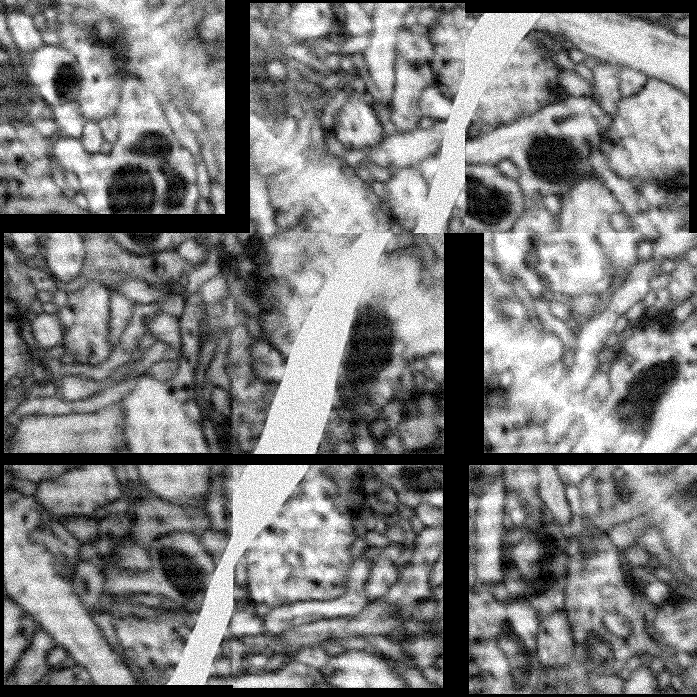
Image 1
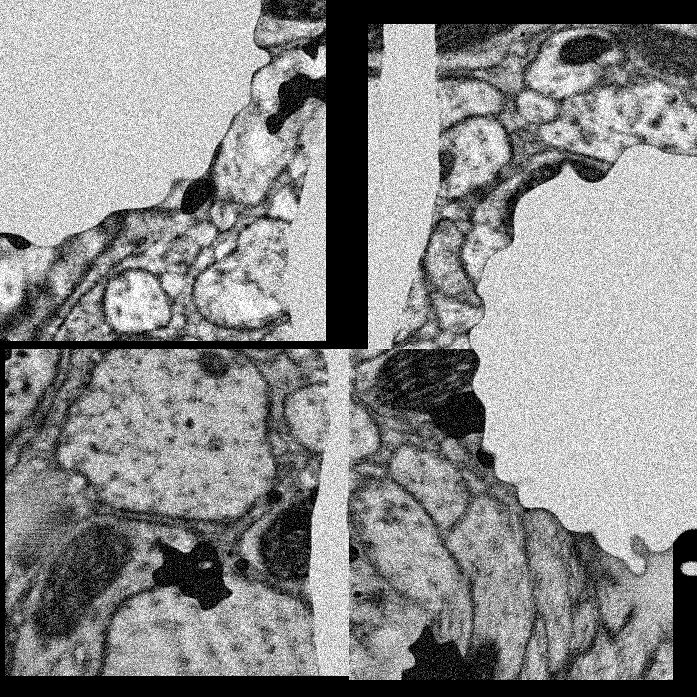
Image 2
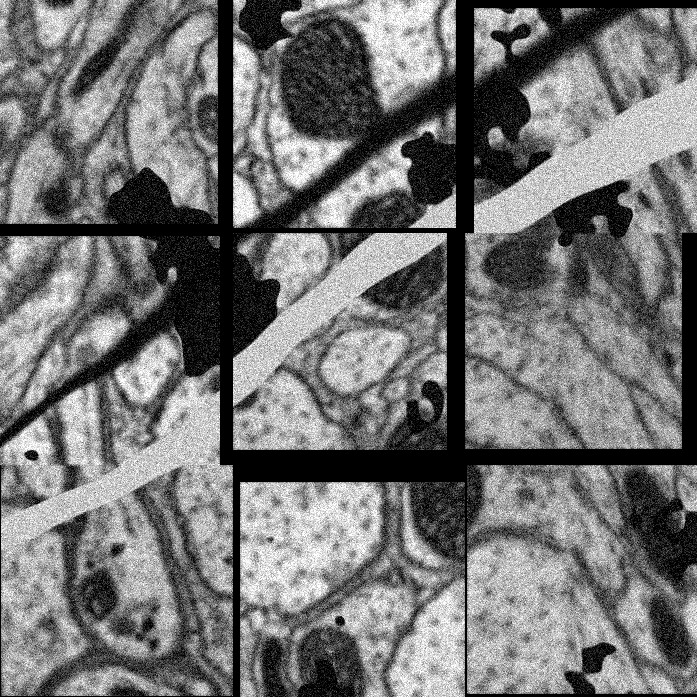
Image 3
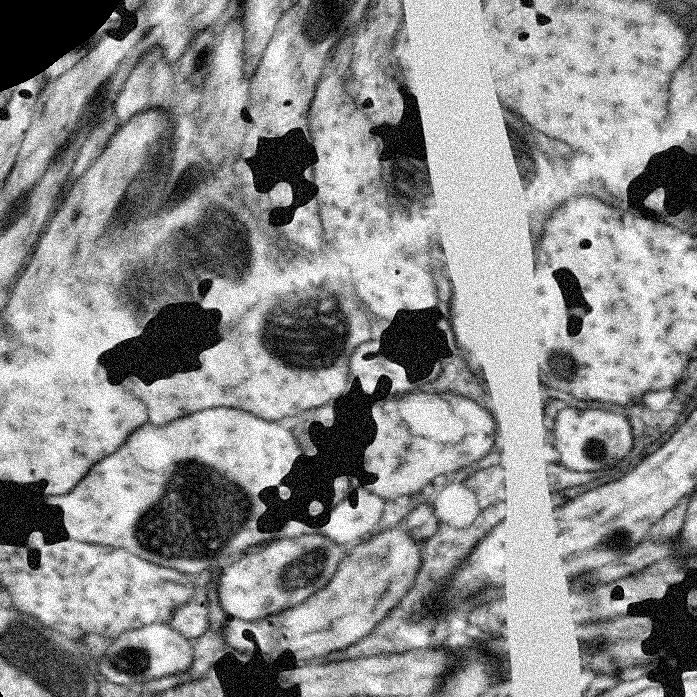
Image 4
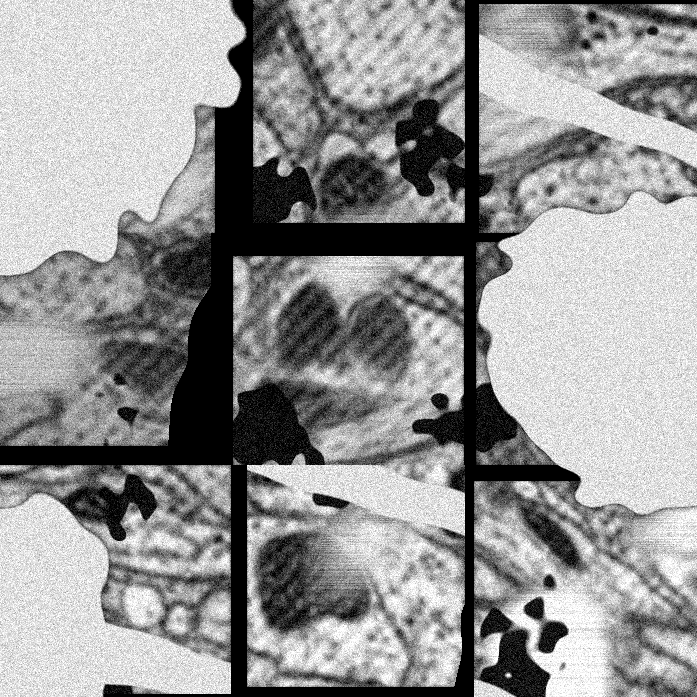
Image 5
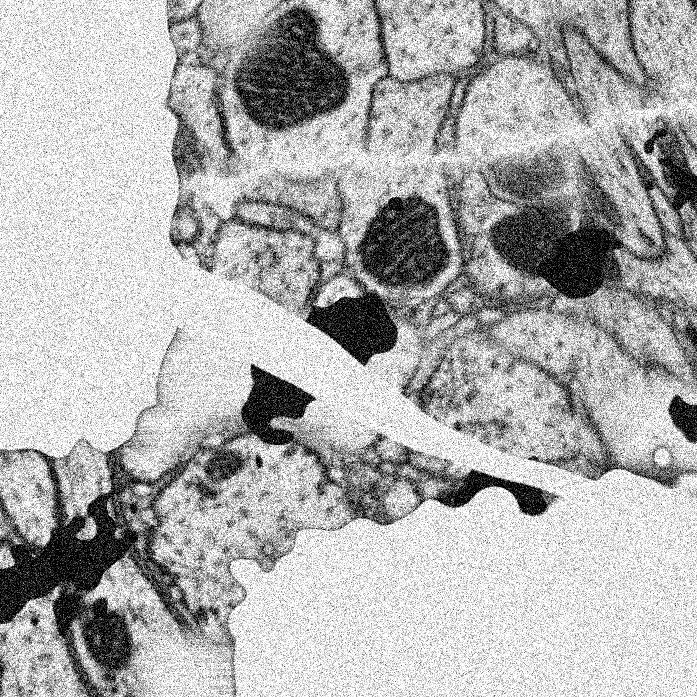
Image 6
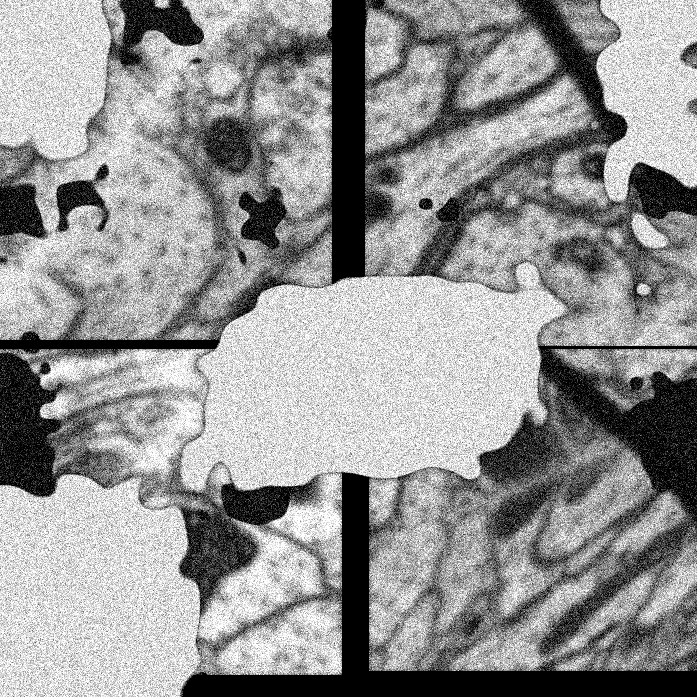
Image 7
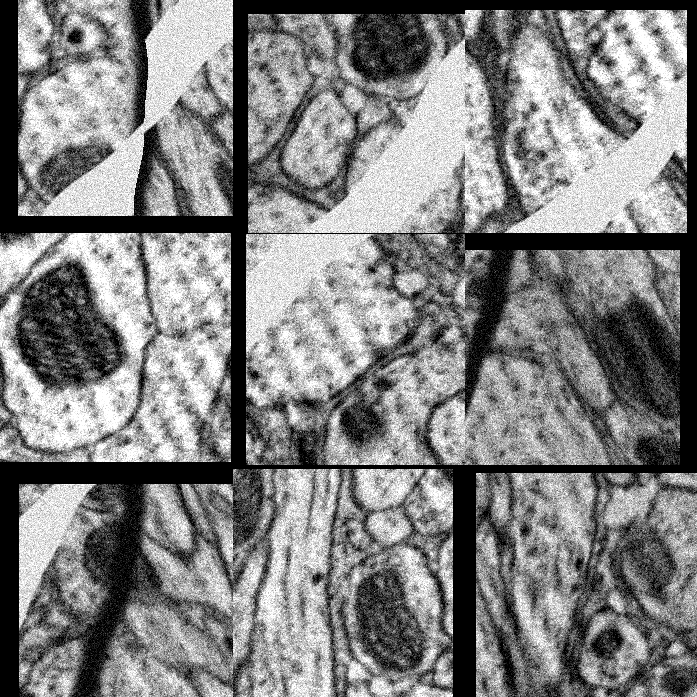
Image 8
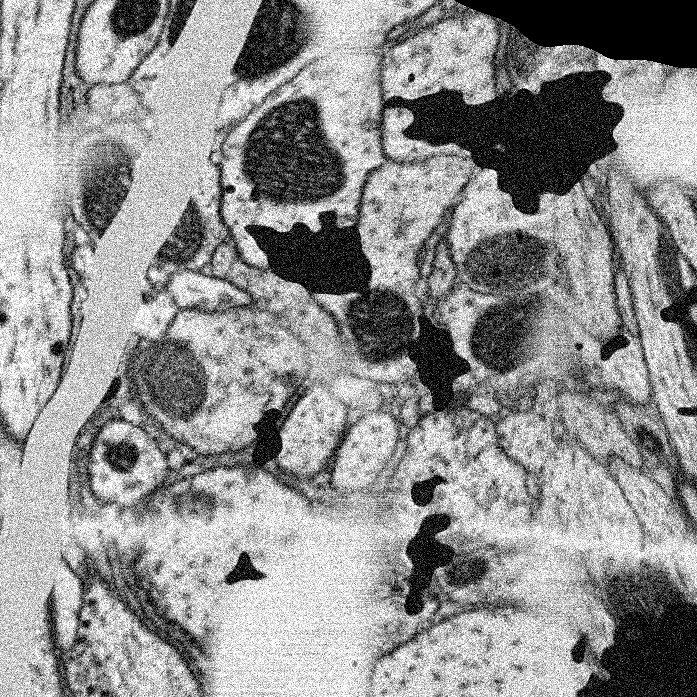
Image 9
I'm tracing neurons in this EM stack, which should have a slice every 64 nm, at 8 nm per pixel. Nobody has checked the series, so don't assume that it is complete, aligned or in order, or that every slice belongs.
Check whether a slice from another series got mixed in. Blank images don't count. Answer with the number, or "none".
1

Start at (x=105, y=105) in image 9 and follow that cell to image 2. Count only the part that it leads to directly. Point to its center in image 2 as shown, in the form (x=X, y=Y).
(x=534, y=108)

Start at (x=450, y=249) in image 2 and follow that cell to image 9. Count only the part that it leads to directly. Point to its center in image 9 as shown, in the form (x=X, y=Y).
(x=286, y=294)

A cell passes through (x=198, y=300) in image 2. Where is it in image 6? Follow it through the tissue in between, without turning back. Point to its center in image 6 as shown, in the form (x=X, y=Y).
(x=259, y=274)

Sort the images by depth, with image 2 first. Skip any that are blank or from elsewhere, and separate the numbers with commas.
2, 3, 4, 5, 6, 7, 8, 9

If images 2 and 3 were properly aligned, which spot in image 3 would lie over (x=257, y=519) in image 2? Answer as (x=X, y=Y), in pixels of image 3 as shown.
(x=403, y=520)

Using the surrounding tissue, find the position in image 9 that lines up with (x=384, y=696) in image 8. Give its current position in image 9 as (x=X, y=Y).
(x=163, y=284)

